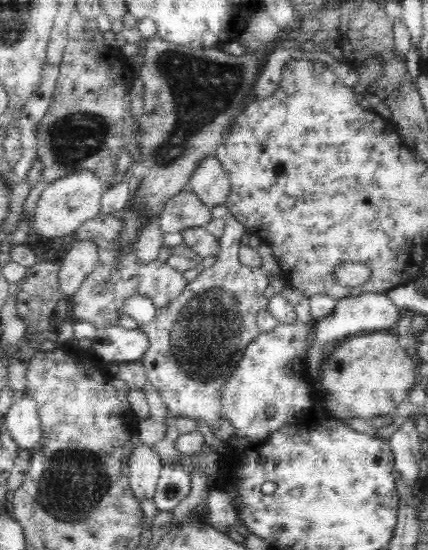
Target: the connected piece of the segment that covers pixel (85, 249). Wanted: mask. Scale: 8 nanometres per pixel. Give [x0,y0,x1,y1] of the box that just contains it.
[58,241,99,298]

